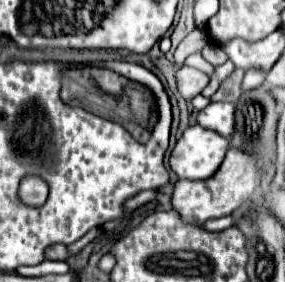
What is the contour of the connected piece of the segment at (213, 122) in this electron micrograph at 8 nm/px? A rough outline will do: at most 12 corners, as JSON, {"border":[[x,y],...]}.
{"border":[[210,102],[198,124],[232,138],[236,106]]}

